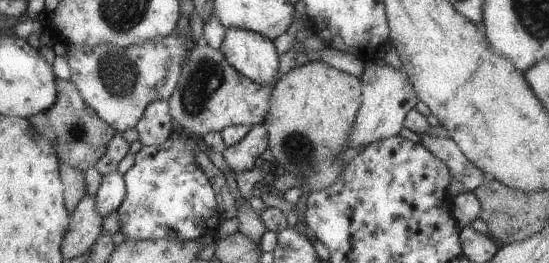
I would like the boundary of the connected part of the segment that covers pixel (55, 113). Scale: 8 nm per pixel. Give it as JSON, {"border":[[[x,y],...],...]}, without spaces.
{"border":[[[57,78],[56,89],[56,103],[49,110],[36,114],[28,120],[40,136],[50,138],[61,163],[86,172],[104,156],[110,140],[116,134],[116,130],[112,129],[112,126],[109,126],[103,119],[100,119],[92,108],[83,103],[74,82]]]}

